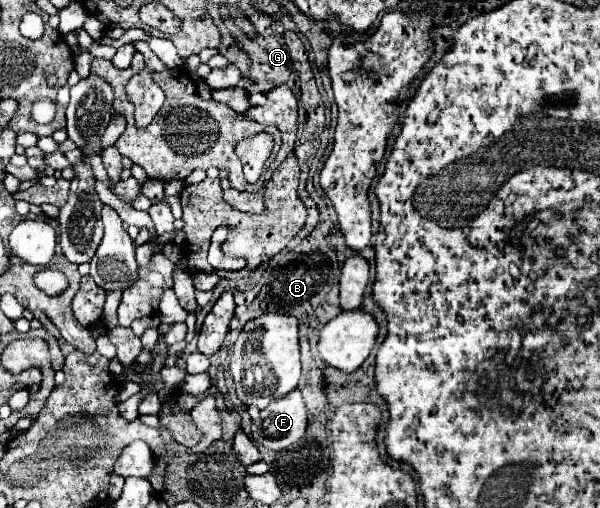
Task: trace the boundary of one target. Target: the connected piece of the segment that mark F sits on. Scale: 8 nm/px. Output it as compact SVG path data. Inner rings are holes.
M298 389L286 397L270 401L260 413L260 421L252 423L252 439L266 449L282 451L296 443L306 431L306 405Z

